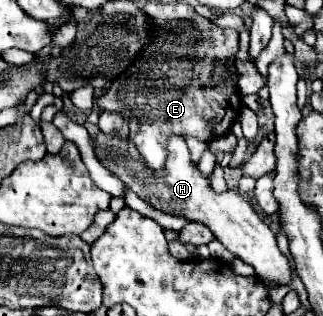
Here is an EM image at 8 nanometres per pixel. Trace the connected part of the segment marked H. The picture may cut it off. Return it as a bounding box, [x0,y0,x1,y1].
[89,133,291,285]

